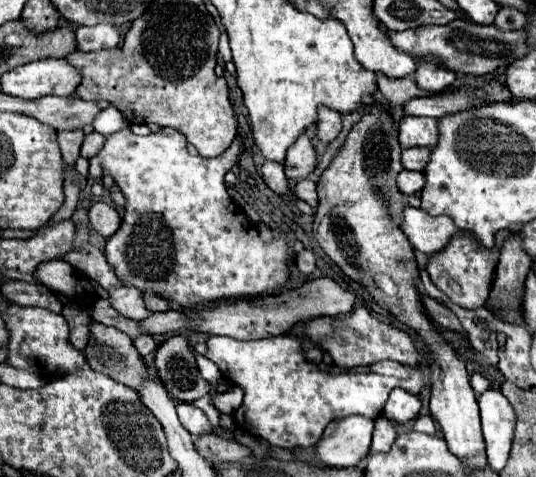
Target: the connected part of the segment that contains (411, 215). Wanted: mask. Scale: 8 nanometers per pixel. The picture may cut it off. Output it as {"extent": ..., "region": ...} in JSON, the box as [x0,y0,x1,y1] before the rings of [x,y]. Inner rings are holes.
{"extent":[402,206,458,254],"region":[[[404,206],[402,212],[402,230],[412,244],[414,250],[420,250],[424,254],[434,254],[436,250],[442,250],[450,236],[458,232],[452,218],[448,216],[430,216],[422,208]]]}

